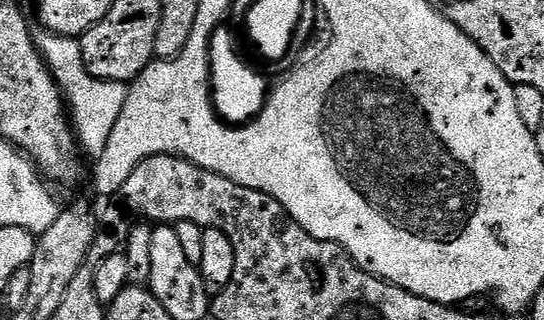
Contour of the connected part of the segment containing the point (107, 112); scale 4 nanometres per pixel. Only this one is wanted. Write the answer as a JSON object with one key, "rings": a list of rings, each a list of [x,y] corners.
{"rings":[[[41,32],[36,35],[35,41],[67,103],[67,113],[80,149],[86,150],[90,156],[101,154],[103,148],[107,148],[107,139],[115,129],[119,112],[123,112],[123,103],[127,101],[129,91],[128,85],[124,82],[104,82],[87,73],[83,64],[81,44],[76,38]]]}

